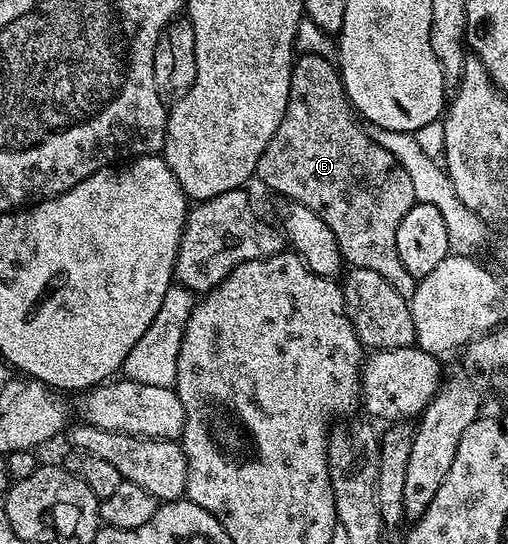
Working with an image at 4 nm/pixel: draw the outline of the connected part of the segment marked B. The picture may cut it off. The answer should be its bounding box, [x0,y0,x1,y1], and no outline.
[256,53,419,297]

